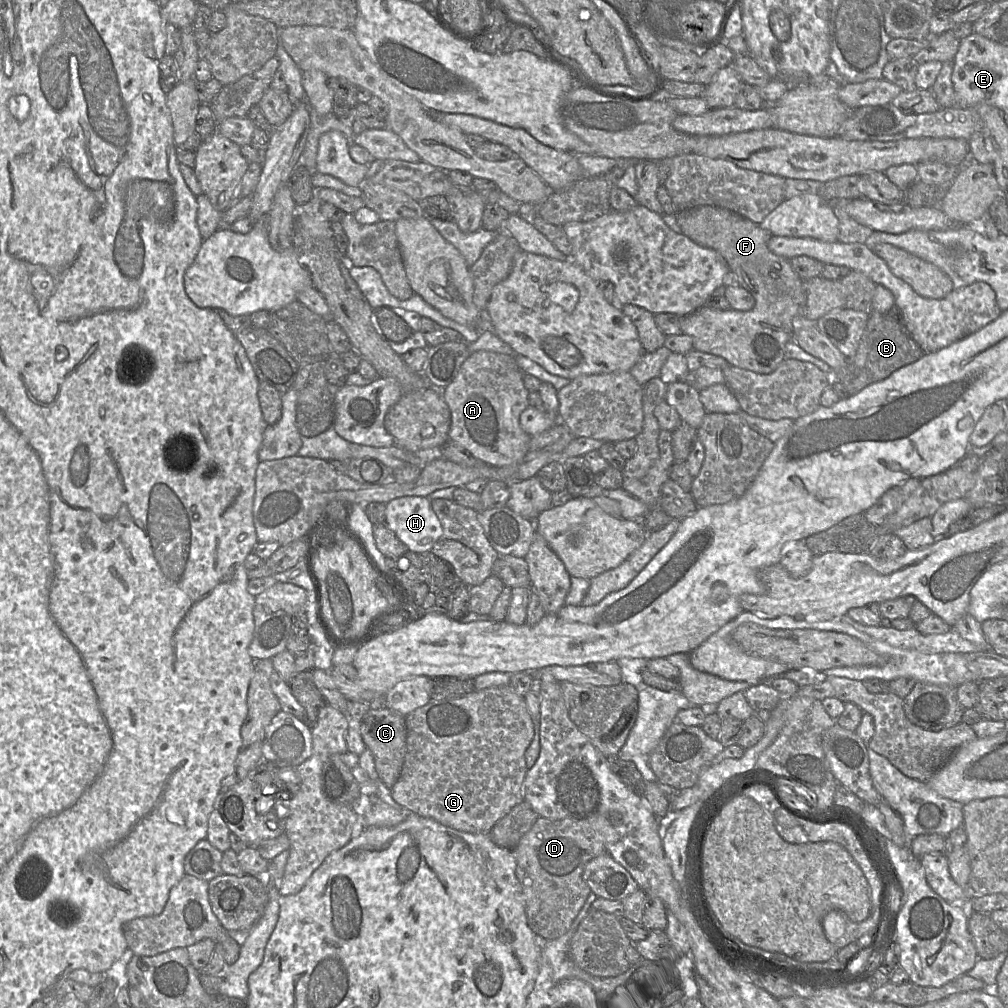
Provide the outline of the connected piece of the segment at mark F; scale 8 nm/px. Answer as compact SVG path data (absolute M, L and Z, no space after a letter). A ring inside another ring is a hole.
M702 205L681 210L676 213L677 222L684 235L700 246L715 250L733 272L738 284L746 289L755 299L751 310L739 311L718 310L708 304L699 310L682 317L680 327L683 334L693 339L693 350L715 354L724 358L730 365L751 370L761 374L769 374L785 360L785 345L793 339L794 325L806 300L804 281L793 270L790 261L771 252L767 246L772 234L760 224L725 208Z

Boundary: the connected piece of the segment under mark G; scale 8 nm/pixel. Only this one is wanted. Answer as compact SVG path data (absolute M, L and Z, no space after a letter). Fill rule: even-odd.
M509 686L492 687L473 691L461 698L431 700L405 717L406 720L406 754L397 782L390 789L392 798L409 811L433 819L447 827L469 833L488 834L493 826L505 817L516 805L523 802L522 787L528 768L525 751L534 736L534 725L527 709L524 696L516 694Z

